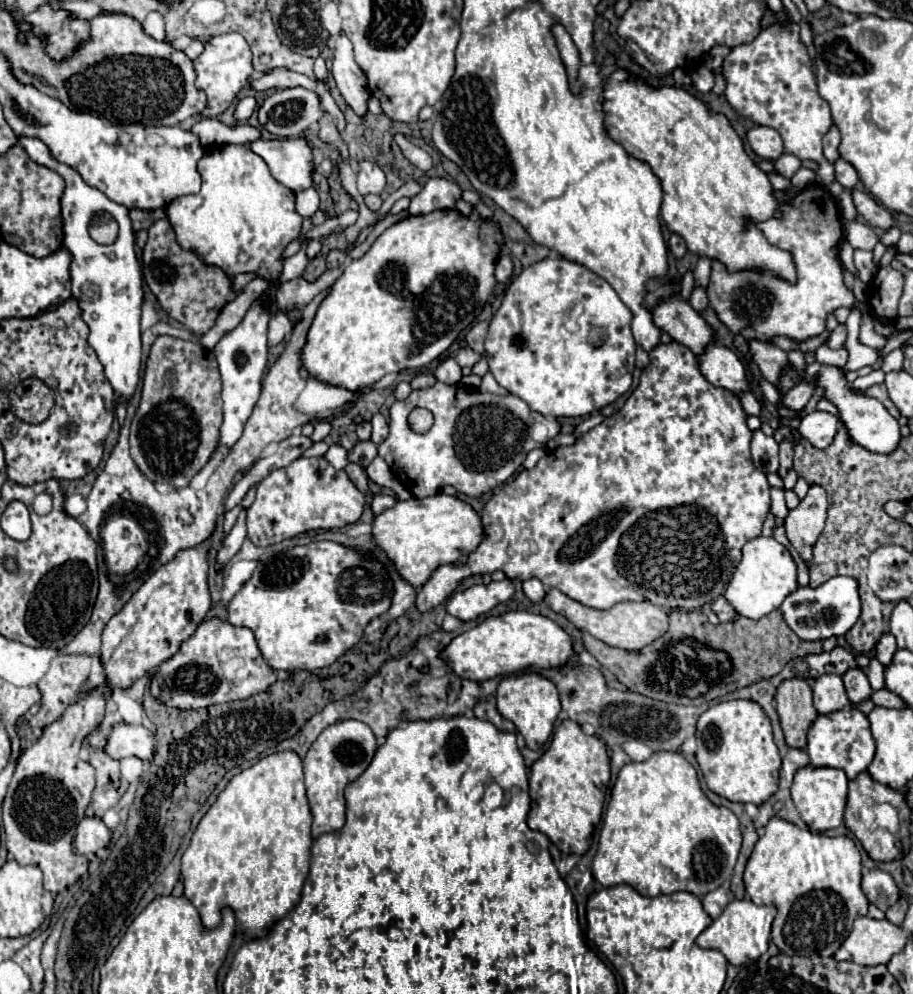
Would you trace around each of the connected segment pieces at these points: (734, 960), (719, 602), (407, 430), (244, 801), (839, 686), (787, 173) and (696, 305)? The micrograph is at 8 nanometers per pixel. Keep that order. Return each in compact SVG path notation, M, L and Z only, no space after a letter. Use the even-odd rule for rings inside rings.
M742 898L742 900L732 900L726 910L720 914L720 918L716 918L712 922L712 926L708 926L698 938L696 944L700 948L714 948L720 950L726 960L734 966L742 966L748 962L758 960L762 954L766 954L768 944L770 944L770 930L772 930L772 922L776 916L776 908L774 906L756 906L750 898Z
M718 596L714 602L710 602L708 604L708 610L712 610L722 622L728 622L728 620L732 620L734 618L734 608L726 602L726 598L724 596Z
M436 382L430 388L412 390L406 400L396 400L392 404L390 436L380 444L380 458L416 498L434 496L444 484L452 484L466 496L482 496L514 476L526 454L542 446L528 438L530 420L546 424L548 438L560 434L560 424L556 420L546 420L540 414L532 418L528 404L512 394L498 396L462 384ZM416 408L426 408L434 414L434 424L424 434L414 432L408 422L410 412Z
M294 750L264 756L254 766L236 774L198 822L190 846L182 856L184 896L198 908L202 924L206 928L218 926L220 910L230 906L246 934L264 936L274 922L284 918L298 904L310 868L310 826L312 814L306 798L304 766L302 758Z
M824 674L814 680L814 706L820 714L830 714L850 706L844 682L838 674Z
M782 154L780 158L774 161L776 171L787 179L791 179L793 175L800 169L801 161L794 155Z
M694 288L692 296L690 296L690 304L692 304L692 308L694 308L696 312L700 312L700 314L710 306L710 302L708 302L708 298L706 298L704 288Z

